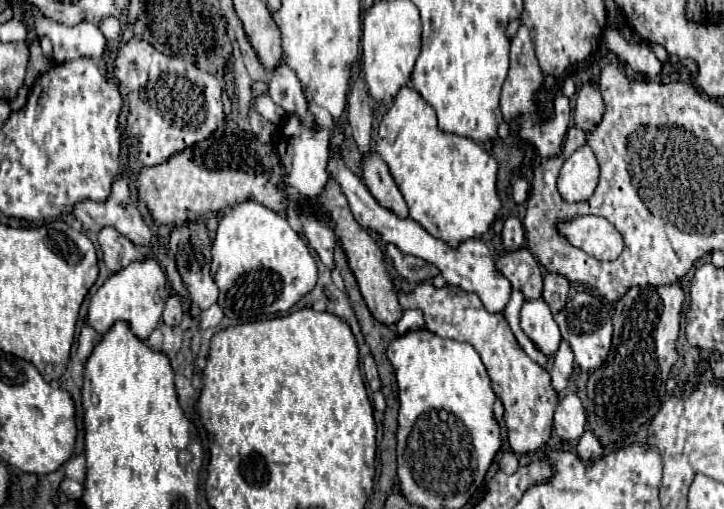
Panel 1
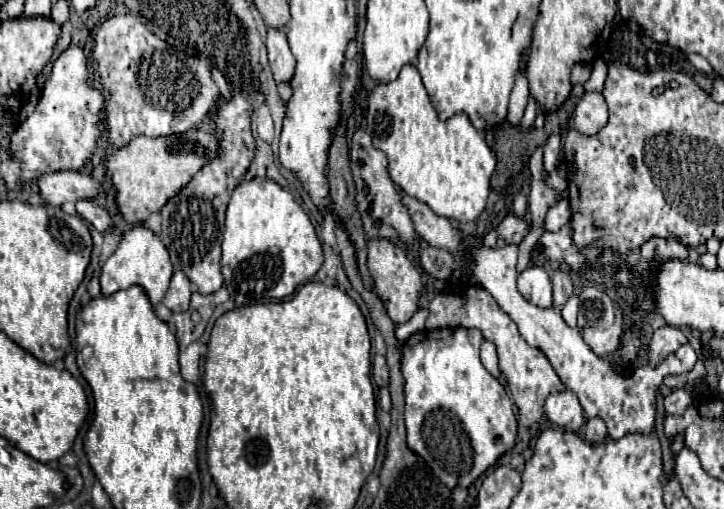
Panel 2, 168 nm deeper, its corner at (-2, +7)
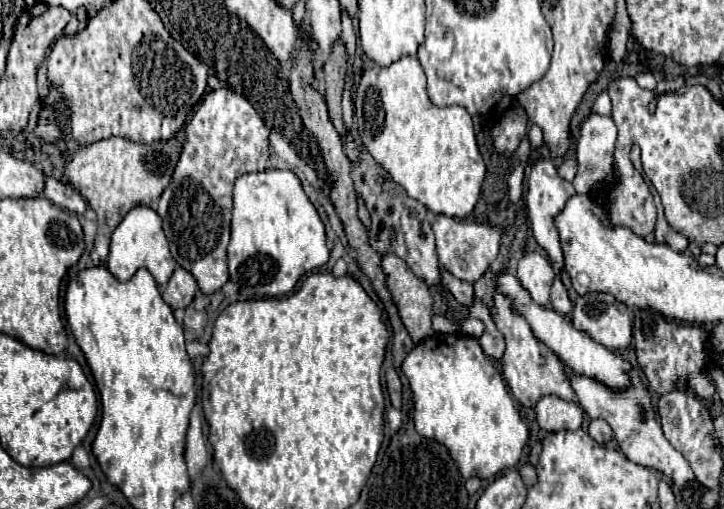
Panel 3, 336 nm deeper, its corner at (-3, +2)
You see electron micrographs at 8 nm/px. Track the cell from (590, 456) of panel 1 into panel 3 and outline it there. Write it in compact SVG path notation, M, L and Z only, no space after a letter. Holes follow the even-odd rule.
M591 420L589 424L589 436L597 442L597 444L605 444L613 438L613 430L605 420Z

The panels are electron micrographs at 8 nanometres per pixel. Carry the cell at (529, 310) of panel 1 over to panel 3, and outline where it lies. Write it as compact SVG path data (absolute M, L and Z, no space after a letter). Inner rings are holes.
M525 254L517 266L517 278L523 288L535 296L535 304L549 304L549 290L555 280L555 272L541 254Z

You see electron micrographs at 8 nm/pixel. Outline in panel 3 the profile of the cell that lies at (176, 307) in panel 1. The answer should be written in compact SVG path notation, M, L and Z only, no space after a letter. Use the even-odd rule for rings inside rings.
M221 88L203 96L197 112L187 124L187 138L181 158L175 166L171 184L157 200L157 212L171 246L175 262L181 266L173 272L167 286L161 288L163 300L173 308L187 308L199 290L213 294L229 280L227 244L231 224L231 190L239 176L261 172L269 160L269 128L255 108L233 90Z

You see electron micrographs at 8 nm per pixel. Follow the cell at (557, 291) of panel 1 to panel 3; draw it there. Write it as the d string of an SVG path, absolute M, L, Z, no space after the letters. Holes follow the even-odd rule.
M555 278L553 286L551 286L551 304L553 304L553 308L555 308L557 312L563 312L563 316L573 310L573 304L571 304L571 300L569 300L567 288L563 286L561 278Z

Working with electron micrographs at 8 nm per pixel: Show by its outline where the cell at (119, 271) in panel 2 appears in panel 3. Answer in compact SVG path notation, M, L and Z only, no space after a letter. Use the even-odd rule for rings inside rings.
M135 206L123 218L123 222L117 226L117 230L111 236L111 252L109 252L109 258L107 258L107 270L119 282L131 280L131 276L135 276L135 272L139 268L147 268L153 274L157 286L167 284L167 280L171 278L171 272L175 270L175 260L169 252L169 242L163 234L161 218L155 210L151 210L147 206Z

